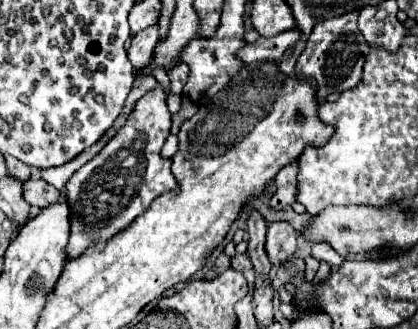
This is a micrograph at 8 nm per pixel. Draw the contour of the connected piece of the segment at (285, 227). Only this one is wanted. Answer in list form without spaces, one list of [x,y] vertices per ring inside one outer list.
[[[272,222],[266,236],[266,252],[274,266],[284,266],[296,252],[296,230],[290,222]]]

